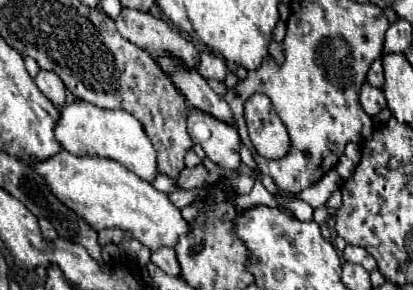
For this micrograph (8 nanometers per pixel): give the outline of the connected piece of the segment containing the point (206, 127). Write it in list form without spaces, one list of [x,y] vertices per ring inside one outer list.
[[[193,108],[187,118],[187,130],[191,140],[203,146],[209,160],[213,160],[215,164],[227,170],[239,168],[241,138],[233,126],[219,122],[217,118]]]

